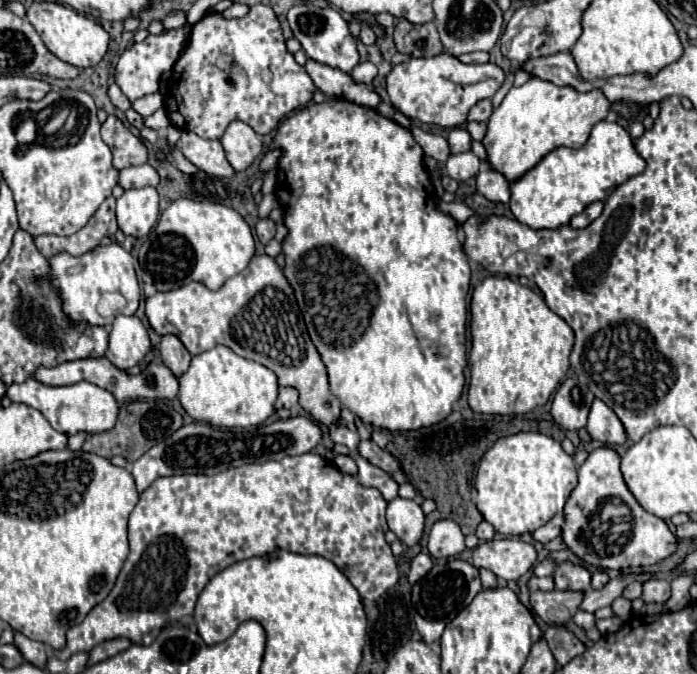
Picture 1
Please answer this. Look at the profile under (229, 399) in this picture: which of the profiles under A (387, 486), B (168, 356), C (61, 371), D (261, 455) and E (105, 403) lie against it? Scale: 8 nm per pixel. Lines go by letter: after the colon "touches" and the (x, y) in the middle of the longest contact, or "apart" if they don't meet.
A: touches (243, 357)
B: touches (187, 368)
C: touches (178, 387)
D: touches (230, 428)
E: apart

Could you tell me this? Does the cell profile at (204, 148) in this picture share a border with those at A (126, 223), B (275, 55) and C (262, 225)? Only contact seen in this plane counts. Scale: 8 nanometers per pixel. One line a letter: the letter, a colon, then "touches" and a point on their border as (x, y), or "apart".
A: apart
B: touches (200, 136)
C: apart

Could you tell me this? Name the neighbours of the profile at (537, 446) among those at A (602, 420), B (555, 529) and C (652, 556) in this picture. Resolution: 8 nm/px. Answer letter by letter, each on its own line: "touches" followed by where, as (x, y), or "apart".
A: apart
B: touches (547, 522)
C: touches (572, 489)

